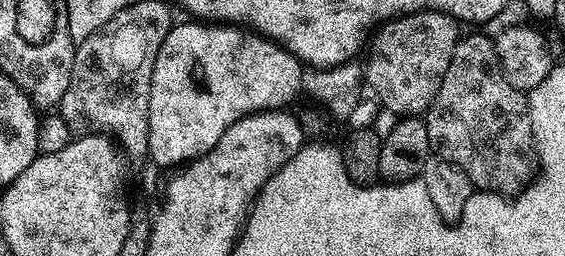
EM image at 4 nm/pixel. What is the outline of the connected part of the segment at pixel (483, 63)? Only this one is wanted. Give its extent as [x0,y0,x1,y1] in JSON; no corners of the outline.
[424,32,540,196]

